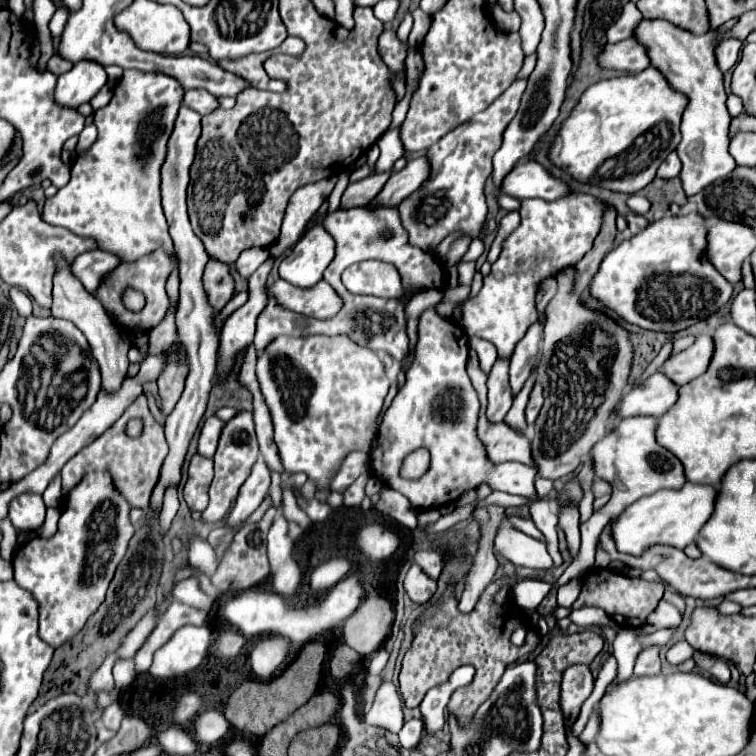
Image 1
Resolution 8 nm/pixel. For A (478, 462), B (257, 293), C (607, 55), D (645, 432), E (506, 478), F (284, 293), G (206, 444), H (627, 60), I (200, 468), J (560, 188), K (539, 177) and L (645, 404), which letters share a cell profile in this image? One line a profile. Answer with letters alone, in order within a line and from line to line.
A E
B
C H
D
F
G
I
J K
L

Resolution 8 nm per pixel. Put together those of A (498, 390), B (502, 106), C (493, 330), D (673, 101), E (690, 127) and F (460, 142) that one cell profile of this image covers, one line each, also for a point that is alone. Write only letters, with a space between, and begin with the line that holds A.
A
B F
C
D
E

